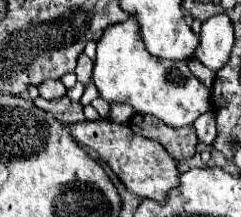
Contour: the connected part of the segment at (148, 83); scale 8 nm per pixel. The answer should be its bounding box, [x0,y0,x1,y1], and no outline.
[93,18,211,128]

